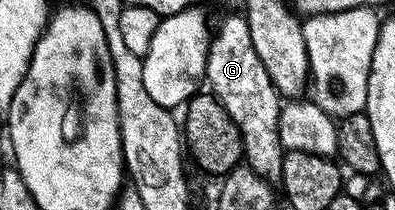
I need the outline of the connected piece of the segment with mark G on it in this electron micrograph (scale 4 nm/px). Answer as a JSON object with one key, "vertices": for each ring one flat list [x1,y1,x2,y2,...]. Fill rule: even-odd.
{"vertices":[[239,16,221,19,220,30,217,33,215,30,208,43,204,77,212,96,220,100,222,107,226,107,230,119,234,119,238,127,244,144,243,160,262,179,276,183,282,175,282,163,286,152,284,146,280,144,278,131,282,98,272,86,270,75,266,75,266,67,262,67,258,51,254,51,247,16]]}

